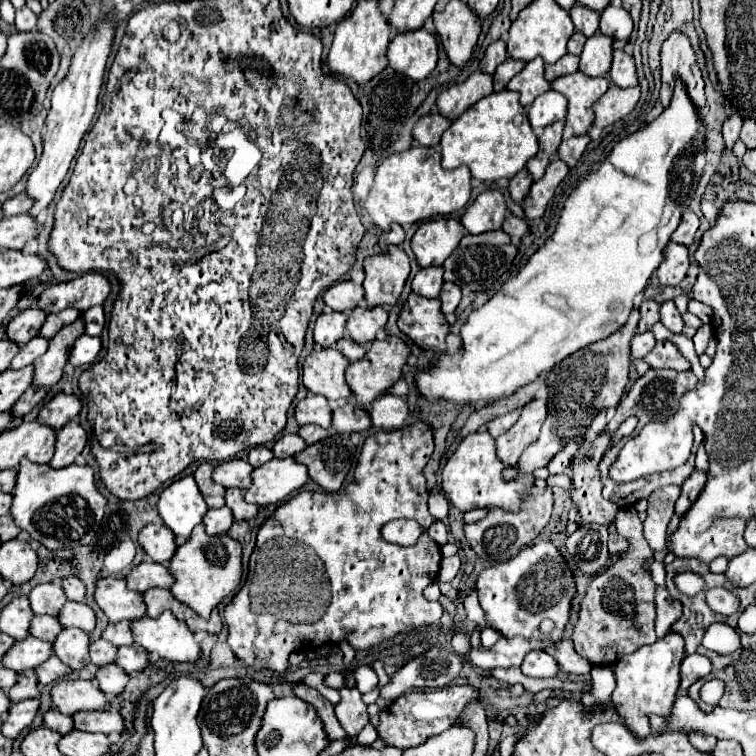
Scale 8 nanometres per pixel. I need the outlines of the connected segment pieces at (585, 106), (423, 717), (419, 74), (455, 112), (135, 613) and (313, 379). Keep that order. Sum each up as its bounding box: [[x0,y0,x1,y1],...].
[[551,71,609,135],[379,685,481,749],[387,29,437,81],[437,71,493,121],[95,577,147,623],[303,349,353,401]]

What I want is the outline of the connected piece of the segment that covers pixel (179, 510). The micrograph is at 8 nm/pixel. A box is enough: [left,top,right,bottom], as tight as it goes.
[157,477,209,539]

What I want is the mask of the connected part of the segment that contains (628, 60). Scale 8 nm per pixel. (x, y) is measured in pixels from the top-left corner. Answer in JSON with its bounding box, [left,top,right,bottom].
[609,49,639,87]

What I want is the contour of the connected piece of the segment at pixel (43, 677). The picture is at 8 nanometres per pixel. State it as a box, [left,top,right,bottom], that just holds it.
[35,655,73,685]

